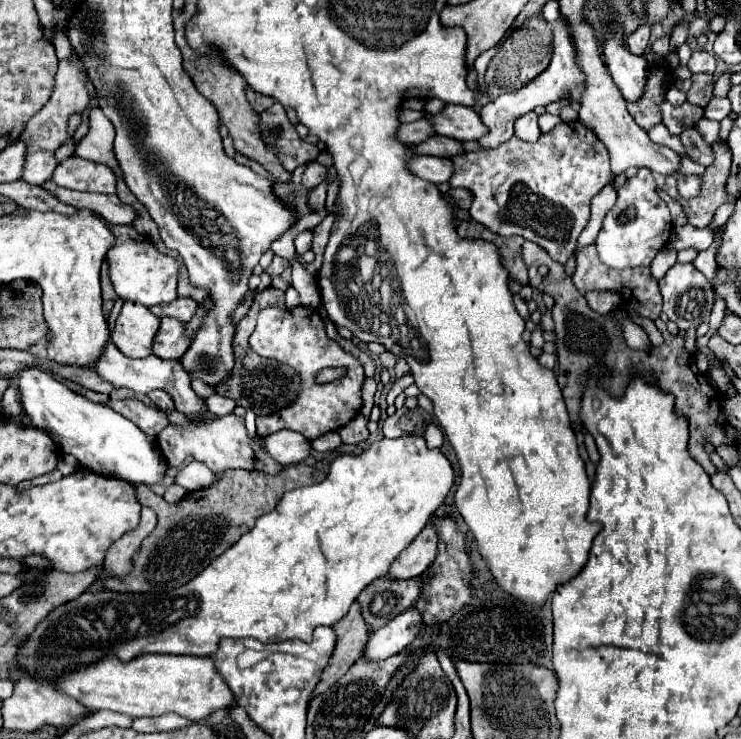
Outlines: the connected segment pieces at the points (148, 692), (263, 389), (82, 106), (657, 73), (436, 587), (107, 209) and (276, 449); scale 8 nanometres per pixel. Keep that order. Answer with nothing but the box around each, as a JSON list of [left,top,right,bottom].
[[55,655,235,721],[215,287,299,415],[21,55,89,151],[627,63,673,129],[415,515,471,625],[41,181,135,225],[263,431,311,465]]

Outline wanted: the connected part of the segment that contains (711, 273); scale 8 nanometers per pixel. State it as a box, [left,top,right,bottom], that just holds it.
[693,225,725,285]

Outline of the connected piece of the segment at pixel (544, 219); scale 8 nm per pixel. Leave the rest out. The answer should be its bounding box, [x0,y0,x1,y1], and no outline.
[449,121,613,263]

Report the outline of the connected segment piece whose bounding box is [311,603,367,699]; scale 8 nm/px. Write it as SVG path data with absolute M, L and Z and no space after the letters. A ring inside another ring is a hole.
M359 603L351 605L349 613L333 625L333 631L337 635L335 651L333 651L327 667L323 669L323 675L317 683L311 699L315 695L325 693L333 683L337 683L337 679L341 679L349 671L349 667L361 657L361 651L367 643L367 627L361 617Z

